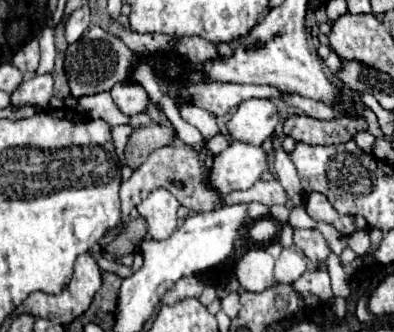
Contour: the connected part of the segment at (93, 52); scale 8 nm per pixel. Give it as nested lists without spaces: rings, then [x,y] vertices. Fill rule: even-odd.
[[[92,27],[90,29],[90,37],[82,37],[76,43],[70,43],[66,49],[66,77],[70,83],[70,91],[74,97],[82,97],[82,95],[94,95],[100,91],[110,91],[118,81],[128,79],[128,47],[114,37],[112,33],[100,29],[100,27]]]

